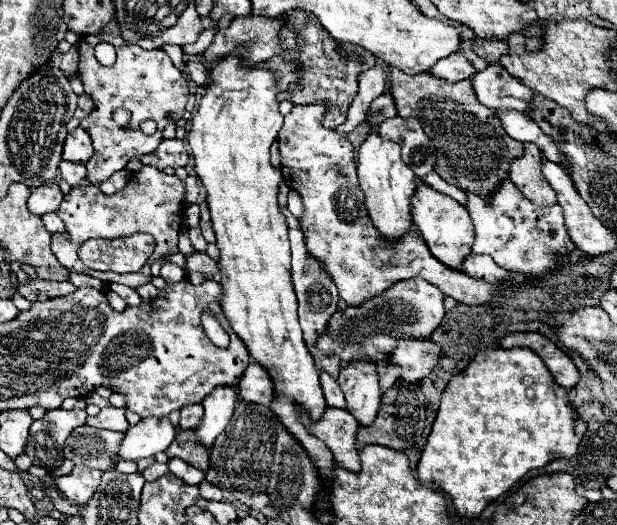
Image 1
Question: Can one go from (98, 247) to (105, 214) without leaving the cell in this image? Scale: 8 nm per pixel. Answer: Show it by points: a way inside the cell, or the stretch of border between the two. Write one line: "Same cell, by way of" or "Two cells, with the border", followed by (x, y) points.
Two cells, with the border (155, 246), (155, 237), (152, 234), (137, 232), (128, 236), (121, 236), (121, 238), (111, 238), (111, 240), (91, 238), (83, 242), (78, 249)

